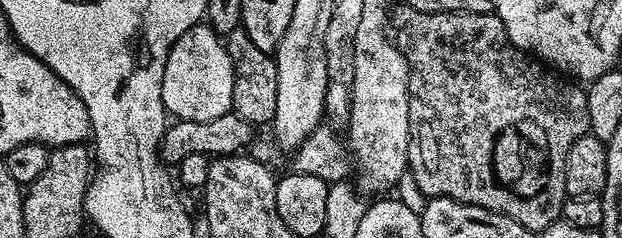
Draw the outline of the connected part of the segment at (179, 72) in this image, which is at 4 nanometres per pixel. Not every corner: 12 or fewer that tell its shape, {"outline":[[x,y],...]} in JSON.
{"outline":[[193,26],[170,49],[162,102],[175,119],[231,113],[225,41]]}

